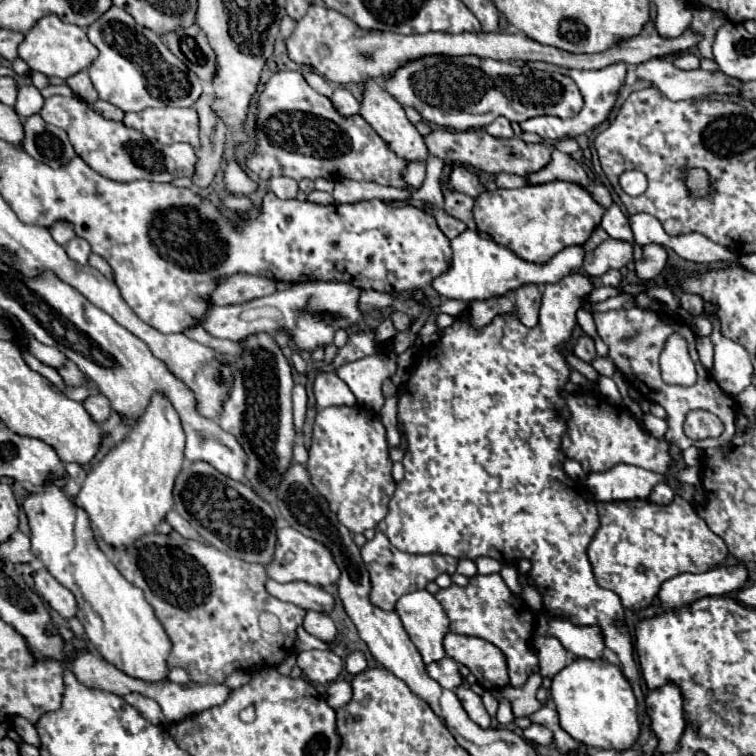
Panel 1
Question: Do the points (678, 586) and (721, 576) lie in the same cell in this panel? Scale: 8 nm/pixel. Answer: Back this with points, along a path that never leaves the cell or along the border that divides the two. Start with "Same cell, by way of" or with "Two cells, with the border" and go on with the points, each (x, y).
Same cell, by way of (690, 587)

